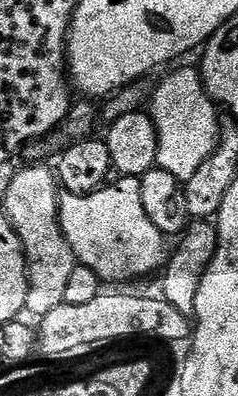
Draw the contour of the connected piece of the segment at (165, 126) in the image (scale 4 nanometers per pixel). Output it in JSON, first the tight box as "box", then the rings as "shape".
{"box":[149,66,221,185],"shape":[[[198,66],[183,67],[163,79],[163,84],[151,99],[149,114],[157,129],[157,165],[165,173],[173,173],[180,183],[186,185],[189,177],[201,169],[219,143],[221,122],[215,102],[207,96]]]}

